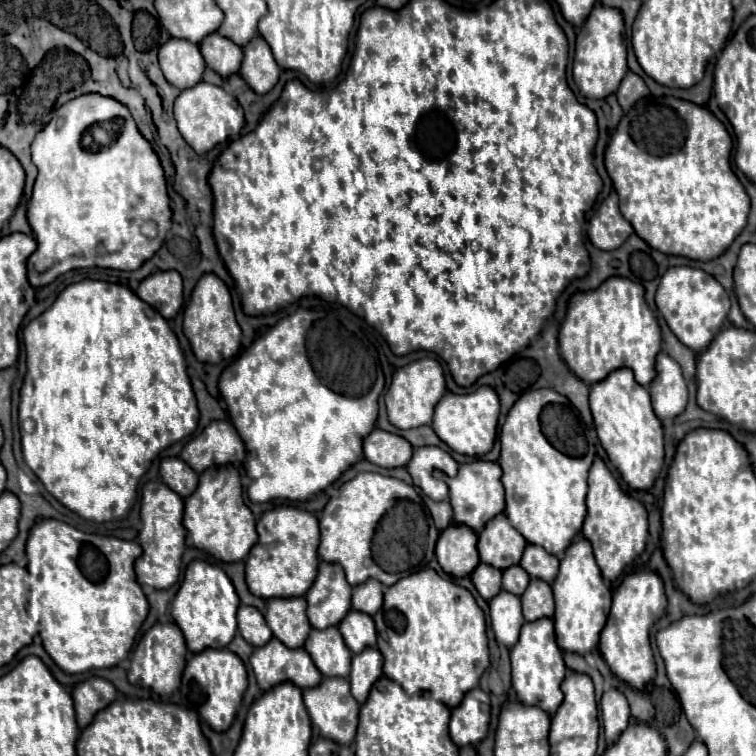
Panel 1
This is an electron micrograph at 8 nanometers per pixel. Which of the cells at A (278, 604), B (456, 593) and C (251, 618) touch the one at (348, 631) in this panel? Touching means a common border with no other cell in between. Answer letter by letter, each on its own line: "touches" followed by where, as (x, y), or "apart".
A: apart
B: touches (376, 630)
C: apart

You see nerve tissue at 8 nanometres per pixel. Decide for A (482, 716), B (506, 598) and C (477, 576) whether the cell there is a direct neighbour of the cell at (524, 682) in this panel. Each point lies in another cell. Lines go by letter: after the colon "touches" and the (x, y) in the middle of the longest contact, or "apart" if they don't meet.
A: apart
B: touches (518, 635)
C: apart

